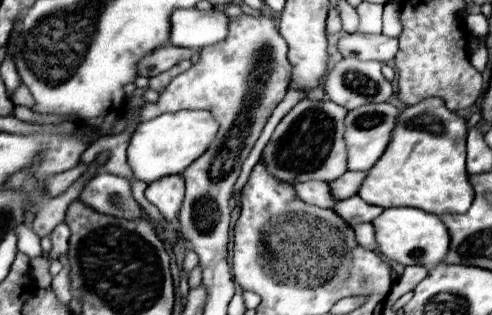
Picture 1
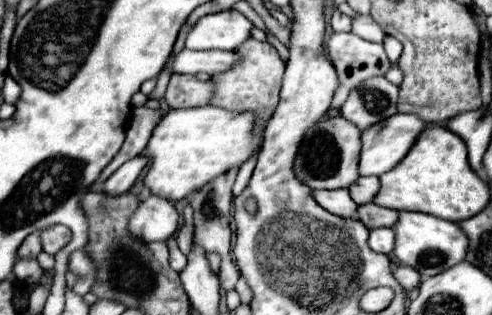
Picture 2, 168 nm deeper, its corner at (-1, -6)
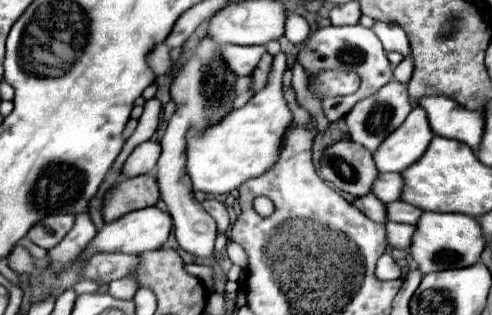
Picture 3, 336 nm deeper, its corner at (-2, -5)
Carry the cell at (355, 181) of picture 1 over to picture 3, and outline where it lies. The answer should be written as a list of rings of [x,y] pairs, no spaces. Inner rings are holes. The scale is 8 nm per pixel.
[[[382,173],[378,177],[378,181],[374,183],[374,189],[372,193],[386,201],[386,203],[392,203],[392,201],[398,201],[400,195],[402,195],[402,189],[404,189],[404,179],[402,179],[402,173]]]

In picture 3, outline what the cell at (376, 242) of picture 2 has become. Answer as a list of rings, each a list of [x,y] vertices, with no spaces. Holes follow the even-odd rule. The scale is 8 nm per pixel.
[[[386,223],[386,239],[396,249],[410,249],[412,235],[416,231],[416,225],[402,225],[402,223]]]

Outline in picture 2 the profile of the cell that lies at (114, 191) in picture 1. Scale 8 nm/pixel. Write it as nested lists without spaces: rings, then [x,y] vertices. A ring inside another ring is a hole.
[[[135,156],[133,160],[125,162],[105,184],[103,184],[103,192],[109,196],[123,196],[129,192],[129,188],[133,186],[133,182],[137,180],[137,176],[141,174],[141,170],[145,168],[147,158],[143,156]]]

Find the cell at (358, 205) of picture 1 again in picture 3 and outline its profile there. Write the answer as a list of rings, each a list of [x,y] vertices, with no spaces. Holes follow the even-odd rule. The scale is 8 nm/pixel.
[[[394,201],[394,203],[388,203],[388,213],[390,213],[390,221],[396,221],[396,223],[412,223],[420,219],[422,215],[422,209],[406,203],[406,201]]]

